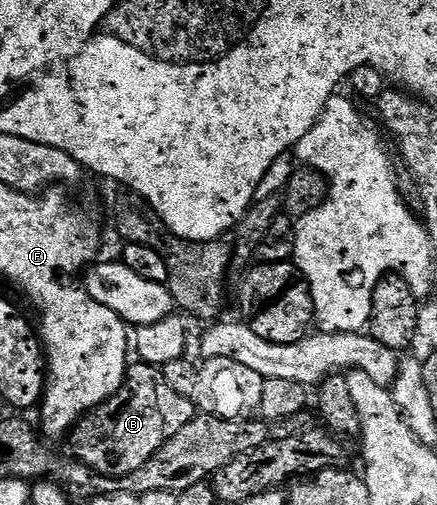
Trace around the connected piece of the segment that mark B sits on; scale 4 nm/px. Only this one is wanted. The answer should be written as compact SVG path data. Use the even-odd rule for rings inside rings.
M130 363L121 388L109 400L86 412L71 429L72 455L92 472L104 476L126 476L139 470L153 454L173 438L195 415L194 401L167 386L160 367Z

